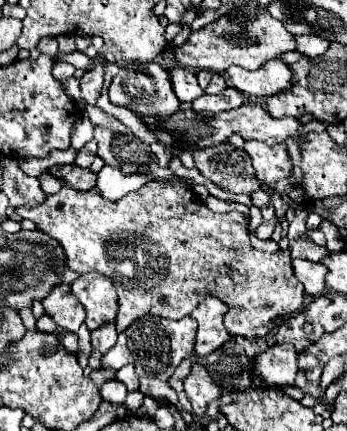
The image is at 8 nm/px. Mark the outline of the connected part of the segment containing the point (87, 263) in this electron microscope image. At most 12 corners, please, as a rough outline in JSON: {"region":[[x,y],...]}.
{"region":[[151,181],[19,207],[119,293],[117,331],[207,295],[249,343],[305,309],[291,251]]}

